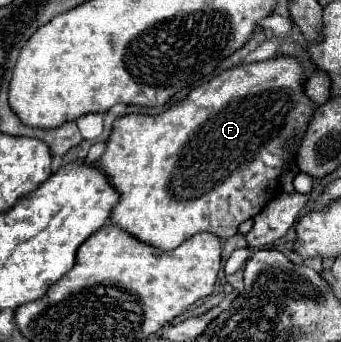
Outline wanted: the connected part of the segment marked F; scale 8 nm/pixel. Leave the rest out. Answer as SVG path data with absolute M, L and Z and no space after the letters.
M274 57L274 59L268 59L268 61L262 61L262 63L250 63L250 65L238 65L238 67L232 67L228 71L222 71L220 75L212 77L208 83L202 83L198 87L194 87L184 101L172 105L170 109L158 113L158 115L142 115L142 113L132 113L132 115L124 115L124 117L118 117L114 121L114 127L112 127L112 133L106 141L106 151L102 153L102 157L96 161L96 167L108 177L110 185L114 185L114 189L118 191L120 199L116 203L116 207L112 209L110 213L110 221L112 225L124 229L126 233L130 233L132 237L138 237L140 241L144 241L146 245L152 245L152 247L158 247L162 251L172 251L176 249L178 245L182 245L186 239L190 239L192 235L196 233L202 233L202 231L208 231L208 233L214 233L216 237L220 239L228 239L228 237L234 237L238 233L238 227L242 221L246 219L252 219L254 215L258 215L258 211L274 197L280 193L280 173L284 169L284 159L286 159L286 145L288 141L292 141L292 153L298 151L298 145L300 145L300 139L304 137L306 133L306 125L308 121L312 119L316 107L314 103L306 97L304 93L304 87L302 87L302 67L296 59L292 57Z

